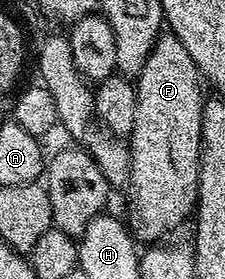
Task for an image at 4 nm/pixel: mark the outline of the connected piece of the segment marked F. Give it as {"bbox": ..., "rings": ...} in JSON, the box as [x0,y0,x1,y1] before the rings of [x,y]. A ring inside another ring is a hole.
{"bbox":[129,33,205,241],"rings":[[[163,33],[152,42],[150,48],[145,55],[145,66],[143,72],[137,78],[137,90],[139,93],[139,116],[135,118],[135,127],[131,130],[129,136],[129,146],[131,148],[131,177],[129,180],[129,192],[131,191],[131,219],[129,218],[129,227],[136,240],[151,239],[147,241],[159,241],[170,231],[175,231],[183,222],[190,220],[196,214],[197,204],[199,201],[198,185],[199,185],[199,156],[203,149],[203,105],[205,94],[201,88],[195,84],[197,80],[197,72],[195,70],[195,62],[193,57],[189,57],[189,49],[185,49],[185,45],[179,43],[178,37],[170,33]]]}

